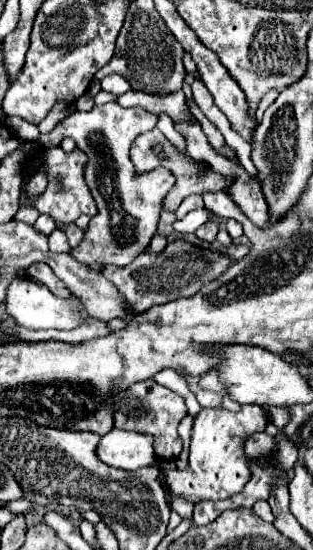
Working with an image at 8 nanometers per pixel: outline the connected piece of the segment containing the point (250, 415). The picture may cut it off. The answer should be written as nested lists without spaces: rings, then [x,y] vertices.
[[[241,406],[239,412],[225,408],[203,408],[195,418],[189,446],[189,466],[185,470],[165,470],[163,480],[171,498],[185,498],[193,504],[201,500],[225,500],[237,494],[251,478],[251,462],[243,446],[255,432],[263,432],[267,426],[267,414],[261,406]]]

